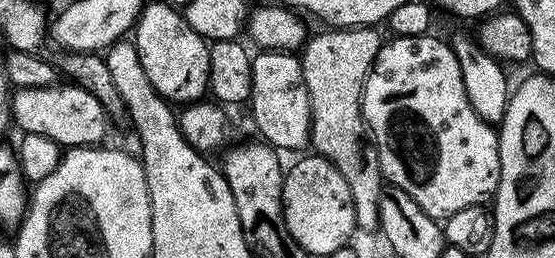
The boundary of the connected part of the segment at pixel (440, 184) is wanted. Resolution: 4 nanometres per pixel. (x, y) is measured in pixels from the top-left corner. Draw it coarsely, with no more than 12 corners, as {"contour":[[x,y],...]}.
{"contour":[[450,42],[379,48],[383,178],[446,221],[499,187],[499,136]]}

